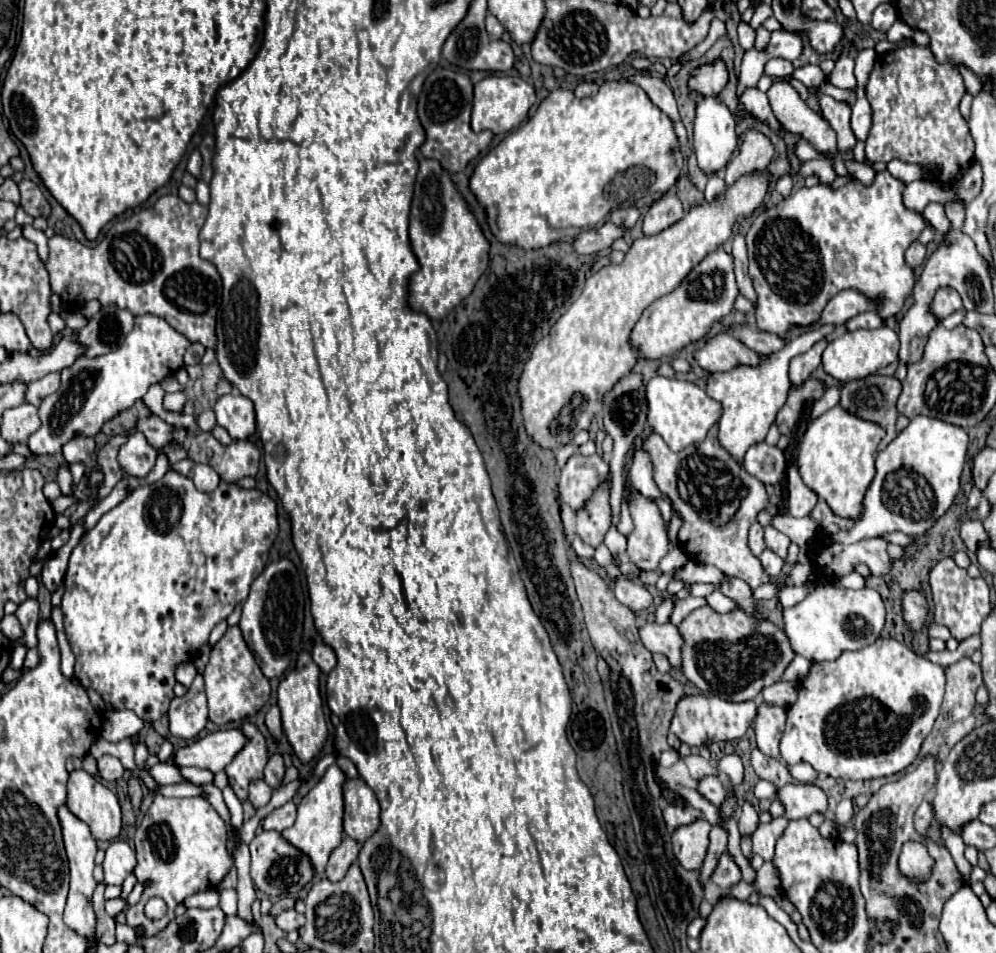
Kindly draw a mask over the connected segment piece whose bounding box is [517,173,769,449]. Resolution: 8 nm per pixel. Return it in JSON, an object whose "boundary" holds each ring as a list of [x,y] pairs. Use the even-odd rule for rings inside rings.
{"boundary":[[[765,173],[741,177],[713,203],[693,207],[669,229],[635,241],[623,263],[607,265],[587,279],[581,297],[535,345],[517,381],[525,431],[539,447],[563,447],[579,431],[589,429],[593,417],[603,409],[603,397],[637,361],[627,339],[643,309],[671,293],[707,253],[731,237],[733,221],[751,215],[763,203],[767,183]]]}

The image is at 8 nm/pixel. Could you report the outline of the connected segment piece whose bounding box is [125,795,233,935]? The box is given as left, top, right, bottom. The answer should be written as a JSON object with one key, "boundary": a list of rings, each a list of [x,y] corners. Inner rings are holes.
{"boundary":[[[155,795],[149,811],[135,833],[137,851],[137,881],[151,881],[141,895],[141,901],[125,911],[127,925],[143,927],[147,935],[157,933],[169,921],[175,919],[173,909],[183,903],[185,897],[215,887],[231,869],[233,859],[227,851],[227,831],[217,811],[203,797],[163,797]],[[147,813],[153,823],[147,823]],[[151,897],[161,897],[167,905],[167,913],[161,919],[149,919],[143,911]]]}

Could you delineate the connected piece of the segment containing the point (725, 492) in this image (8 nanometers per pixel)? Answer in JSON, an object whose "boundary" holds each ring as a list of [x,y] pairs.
{"boundary":[[[717,425],[709,429],[705,441],[689,445],[679,453],[673,453],[657,433],[645,439],[645,449],[653,461],[653,479],[657,487],[671,497],[673,507],[683,517],[679,541],[685,553],[693,561],[715,565],[725,575],[747,581],[751,589],[767,583],[771,577],[747,547],[747,531],[757,521],[757,513],[769,503],[765,485],[757,477],[749,475],[719,445]]]}

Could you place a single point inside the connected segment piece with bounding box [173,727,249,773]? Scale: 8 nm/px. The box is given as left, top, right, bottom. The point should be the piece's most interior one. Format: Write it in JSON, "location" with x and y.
{"location":[215,751]}

